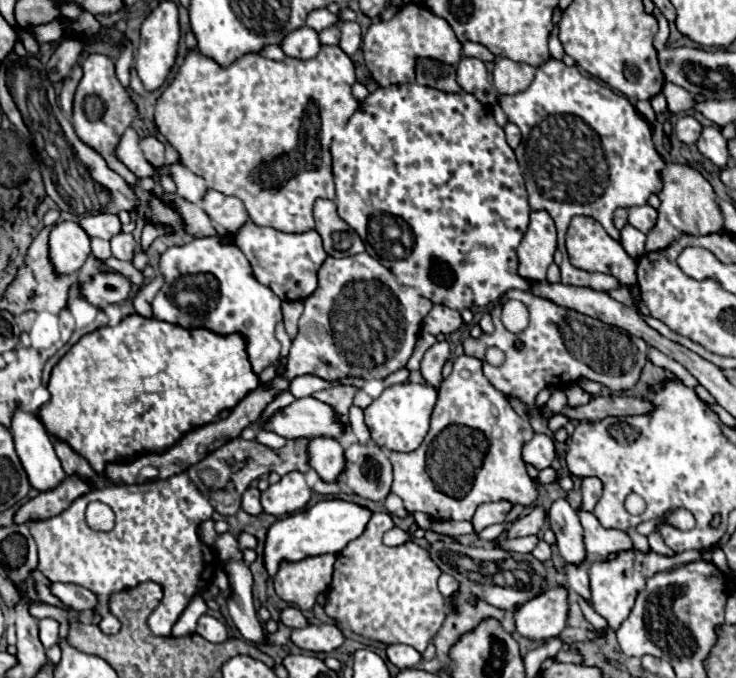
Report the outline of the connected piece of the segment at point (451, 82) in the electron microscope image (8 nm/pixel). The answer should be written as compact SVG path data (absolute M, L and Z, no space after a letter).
M420 59L416 63L416 83L446 93L462 93L456 81L456 67L432 59Z

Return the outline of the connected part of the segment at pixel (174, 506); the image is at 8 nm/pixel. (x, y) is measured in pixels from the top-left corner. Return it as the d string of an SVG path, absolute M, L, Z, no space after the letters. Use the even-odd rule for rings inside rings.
M178 473L178 475L172 475L168 479L156 479L156 481L150 481L144 485L128 485L126 491L86 493L86 495L78 497L60 515L44 519L44 521L28 521L28 527L30 527L30 533L36 541L36 545L38 545L38 569L50 581L76 583L76 585L82 585L82 587L94 591L98 595L98 605L100 605L96 611L102 615L100 629L108 635L120 631L120 621L112 615L112 611L108 607L110 595L126 591L126 589L134 589L136 585L146 583L146 581L160 583L164 587L164 599L150 613L148 627L154 635L166 637L166 635L170 635L172 625L176 623L176 619L180 617L184 607L188 605L190 597L202 593L202 589L210 585L212 575L216 571L216 563L218 563L216 553L208 545L204 545L198 537L200 523L210 519L212 513L214 513L212 505L196 489L196 485L188 479L188 475ZM92 501L106 503L116 513L116 525L112 531L104 533L104 531L94 531L88 527L88 523L84 519L84 511L86 511L88 503L92 503Z

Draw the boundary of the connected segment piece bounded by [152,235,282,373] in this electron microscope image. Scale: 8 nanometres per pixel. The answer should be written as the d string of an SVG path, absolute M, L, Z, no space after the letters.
M212 235L196 237L180 247L168 247L160 255L160 273L164 285L152 301L154 319L186 329L204 327L222 335L242 333L248 341L248 357L256 373L278 359L280 341L274 327L282 321L282 301L252 277L248 259L234 243L224 243L218 235Z

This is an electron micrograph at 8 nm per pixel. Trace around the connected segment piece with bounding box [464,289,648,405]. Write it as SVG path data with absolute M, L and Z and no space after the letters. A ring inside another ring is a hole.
M516 289L508 291L500 299L500 303L494 305L492 319L494 319L494 331L482 333L478 339L474 337L464 339L464 353L482 361L484 375L500 393L518 397L526 405L534 405L536 395L544 387L562 389L578 379L598 381L610 387L612 391L630 389L638 381L640 371L646 363L648 345L642 339L634 339L628 333L624 337L624 333L612 325L580 315L578 311L572 311L572 309L562 309L556 303L546 301L542 297L534 297L532 293L526 293L526 291L516 291ZM508 299L522 301L530 311L530 325L520 335L510 333L500 321L502 303ZM516 343L520 343L522 347L516 347ZM488 347L502 349L506 355L506 361L498 367L490 365L484 359Z

